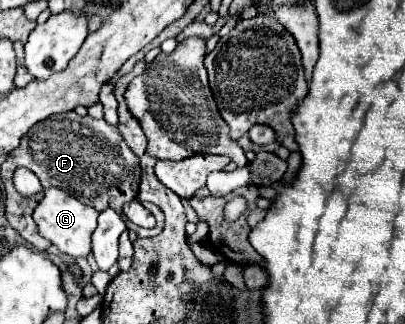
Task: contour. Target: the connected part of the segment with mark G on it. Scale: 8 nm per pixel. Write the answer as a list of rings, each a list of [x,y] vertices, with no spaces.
[[[57,187],[47,189],[45,197],[41,199],[41,203],[33,211],[33,219],[39,227],[39,233],[47,241],[59,243],[59,251],[73,257],[73,259],[87,257],[91,253],[91,235],[93,235],[93,229],[97,227],[97,217],[99,217],[97,209],[83,205],[69,191],[63,191]]]

